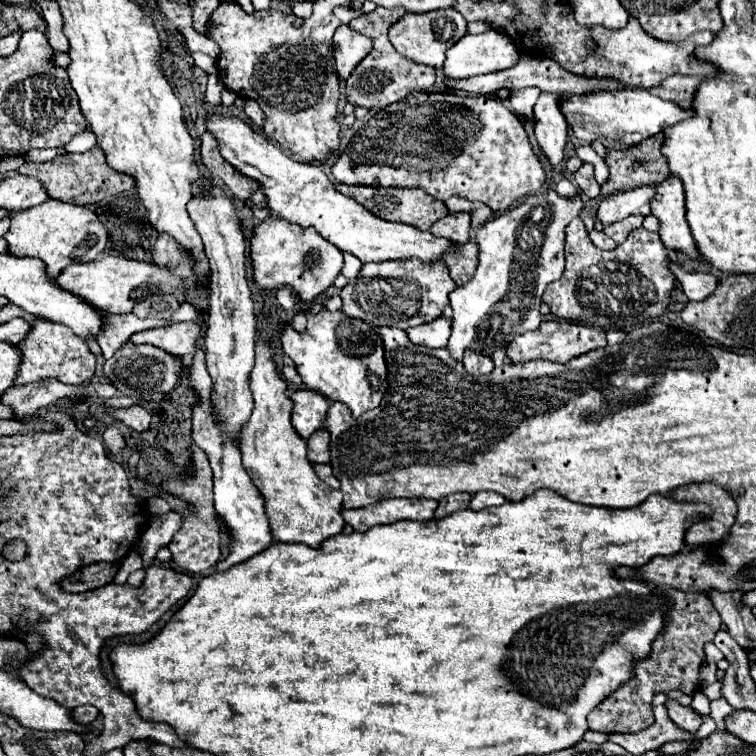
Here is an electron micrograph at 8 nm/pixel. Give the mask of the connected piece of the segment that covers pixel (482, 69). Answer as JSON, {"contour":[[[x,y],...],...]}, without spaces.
{"contour":[[[494,30],[482,34],[466,34],[448,50],[444,74],[452,78],[480,76],[512,68],[520,60],[514,42]]]}

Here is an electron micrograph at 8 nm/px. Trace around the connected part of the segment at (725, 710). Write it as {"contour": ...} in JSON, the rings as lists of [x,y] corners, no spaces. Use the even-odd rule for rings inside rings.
{"contour":[[[718,698],[718,700],[714,700],[712,704],[710,704],[710,708],[712,708],[712,720],[716,722],[716,730],[724,730],[724,716],[730,716],[732,712],[734,712],[734,708],[724,700],[724,698]]]}

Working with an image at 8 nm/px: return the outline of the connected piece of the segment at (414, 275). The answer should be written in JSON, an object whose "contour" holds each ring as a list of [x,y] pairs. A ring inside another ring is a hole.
{"contour":[[[418,258],[368,262],[358,272],[356,280],[340,290],[344,312],[352,318],[368,320],[372,326],[398,326],[402,330],[432,322],[448,304],[448,294],[454,280],[444,262],[422,262]]]}

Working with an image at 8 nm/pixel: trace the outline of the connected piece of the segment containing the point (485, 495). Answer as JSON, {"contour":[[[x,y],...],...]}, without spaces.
{"contour":[[[476,492],[470,500],[470,508],[480,510],[480,508],[486,508],[486,506],[500,506],[504,502],[506,502],[504,496],[496,494],[496,492]]]}

